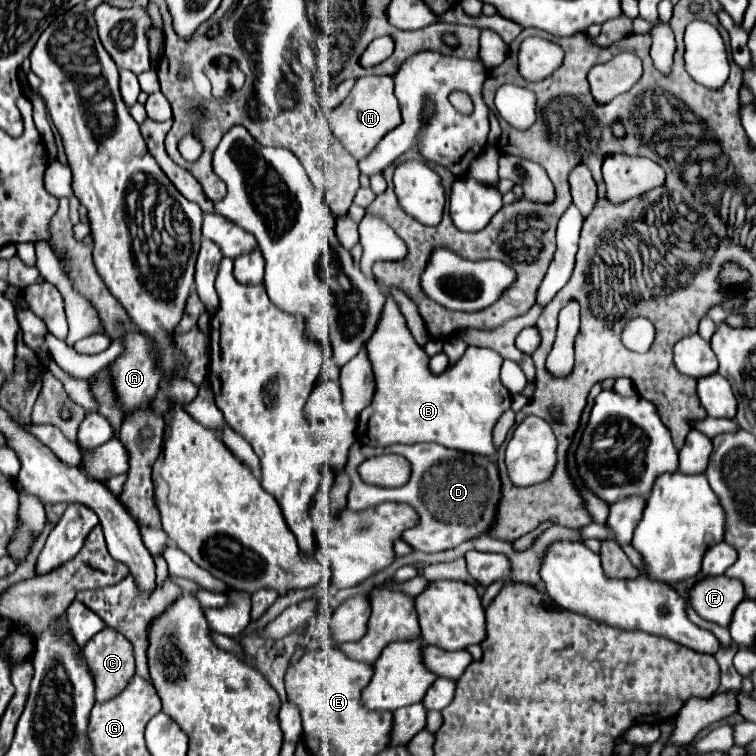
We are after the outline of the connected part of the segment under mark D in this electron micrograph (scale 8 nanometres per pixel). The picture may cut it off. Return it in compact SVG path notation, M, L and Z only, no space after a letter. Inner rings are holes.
M353 442L349 448L349 458L345 464L345 472L351 480L351 490L347 494L347 508L359 510L367 506L375 506L379 502L407 502L411 504L421 518L421 524L411 528L411 532L401 538L413 548L421 552L441 552L459 546L461 542L485 534L491 526L495 506L499 502L499 474L493 460L481 456L469 456L463 452L447 450L439 444L395 444L387 448L373 448ZM379 454L399 454L411 462L411 480L401 488L381 488L369 486L359 480L357 466L361 458L371 458Z

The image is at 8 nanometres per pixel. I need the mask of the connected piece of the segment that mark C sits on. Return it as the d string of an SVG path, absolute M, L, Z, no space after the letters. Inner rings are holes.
M113 628L101 630L97 632L82 649L82 656L87 666L91 668L93 674L93 682L95 682L95 700L97 702L105 702L111 696L119 694L125 686L127 680L135 674L135 664L133 664L133 646L129 644L129 640L115 632Z

